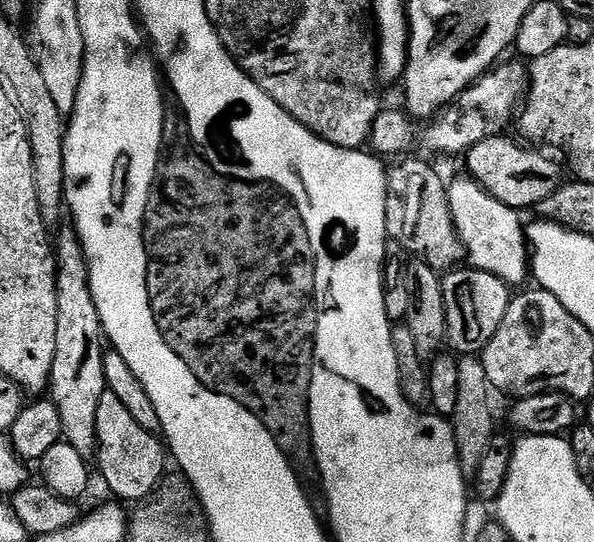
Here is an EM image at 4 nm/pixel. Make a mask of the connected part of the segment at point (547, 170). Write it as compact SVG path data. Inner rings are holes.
M506 134L489 136L484 138L484 142L476 142L476 146L472 146L464 154L467 168L465 171L471 179L482 186L484 191L490 194L492 198L498 199L504 206L517 210L524 210L524 208L537 209L538 204L544 202L544 198L548 198L564 183L562 168L552 157L545 156L542 153L545 151L539 150L534 146L527 146L517 139L514 139L515 141L509 140L508 137L509 135Z

